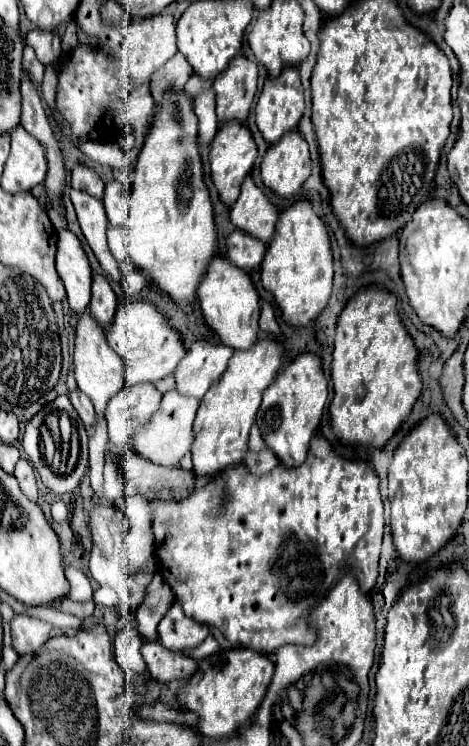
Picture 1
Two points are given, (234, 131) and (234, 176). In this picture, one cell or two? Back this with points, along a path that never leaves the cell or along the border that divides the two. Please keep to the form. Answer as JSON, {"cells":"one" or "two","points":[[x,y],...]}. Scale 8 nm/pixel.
{"cells":"one","points":[[230,143],[239,166]]}

